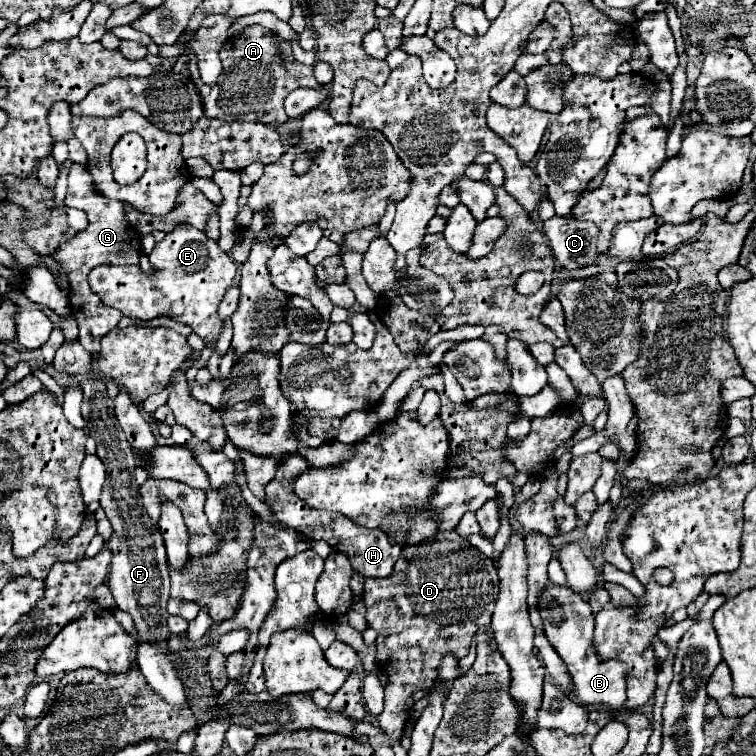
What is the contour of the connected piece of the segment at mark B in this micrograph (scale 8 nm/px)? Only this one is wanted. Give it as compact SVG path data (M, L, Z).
M547 586L539 600L539 614L543 618L545 634L551 646L557 650L561 660L567 666L567 674L573 680L573 694L581 704L609 706L621 710L625 702L625 678L627 666L619 660L599 660L593 644L595 616L591 606L571 588L565 586Z

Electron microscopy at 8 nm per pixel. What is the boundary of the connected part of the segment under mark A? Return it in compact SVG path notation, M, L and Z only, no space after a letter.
M247 26L245 30L233 34L221 48L221 62L223 62L223 72L217 78L215 84L205 84L199 76L195 54L187 50L187 44L175 44L175 46L163 46L161 56L165 54L185 54L189 58L189 72L193 84L199 88L203 106L205 106L205 116L207 118L219 118L225 122L233 120L245 120L245 122L263 122L263 124L285 124L289 116L285 114L283 100L287 98L289 92L309 86L309 88L319 88L315 76L313 76L313 66L299 64L293 58L293 50L289 42L283 42L277 38L271 30L263 26Z

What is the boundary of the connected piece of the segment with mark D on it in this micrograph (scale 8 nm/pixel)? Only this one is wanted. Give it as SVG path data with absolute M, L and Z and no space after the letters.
M473 546L411 560L401 558L389 578L365 580L365 618L379 634L379 672L385 672L389 678L385 710L377 720L389 738L401 740L409 710L429 694L437 680L439 660L447 652L455 652L459 658L467 656L475 632L491 624L497 594L499 578L493 560Z

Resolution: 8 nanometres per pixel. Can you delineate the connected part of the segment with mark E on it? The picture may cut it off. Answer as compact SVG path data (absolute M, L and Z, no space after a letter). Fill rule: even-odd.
M181 224L169 232L165 240L155 244L153 252L148 255L153 268L151 274L145 274L139 265L97 266L89 272L91 290L105 306L117 308L129 318L147 322L157 316L171 316L193 328L193 332L205 344L217 340L223 328L223 320L219 318L217 308L227 288L231 288L235 282L235 262L217 246L217 242L189 224Z

